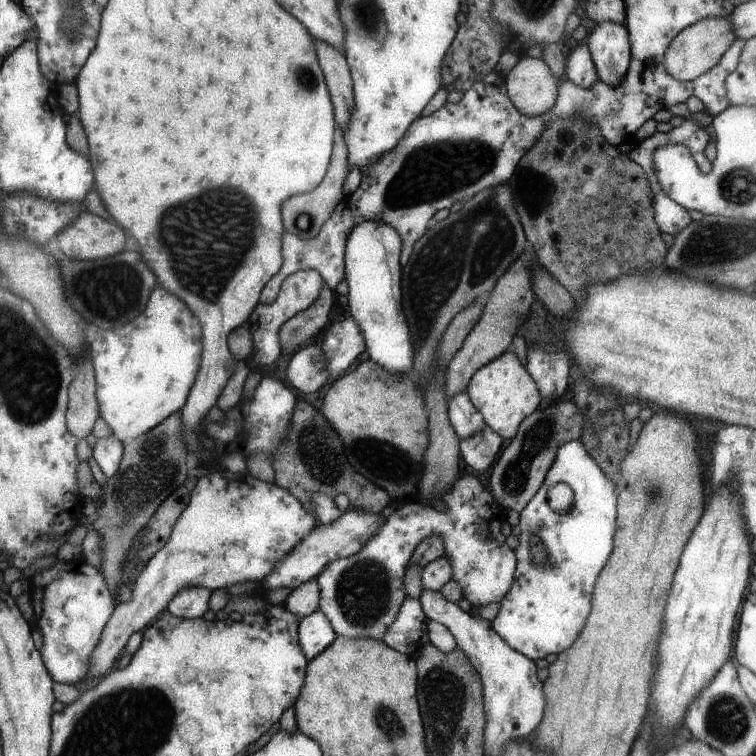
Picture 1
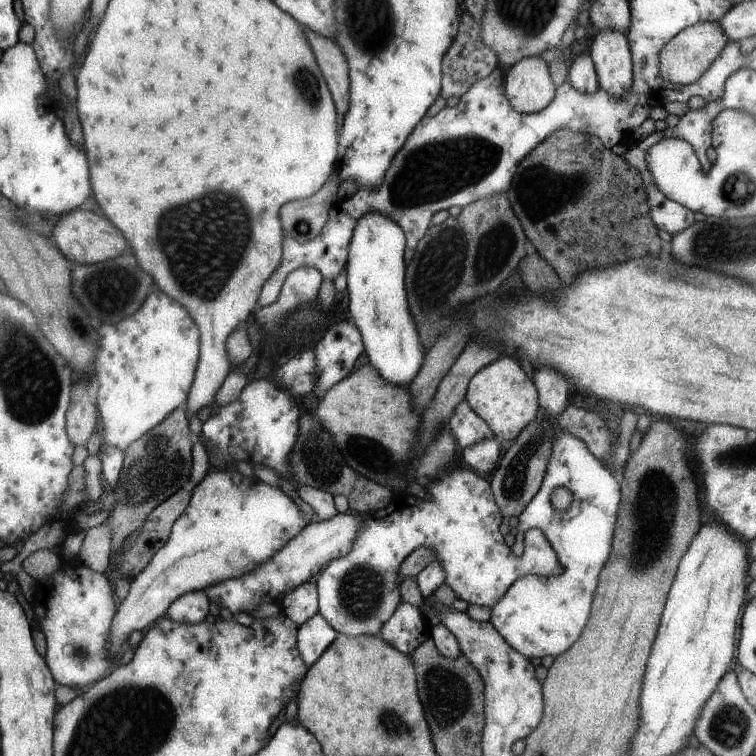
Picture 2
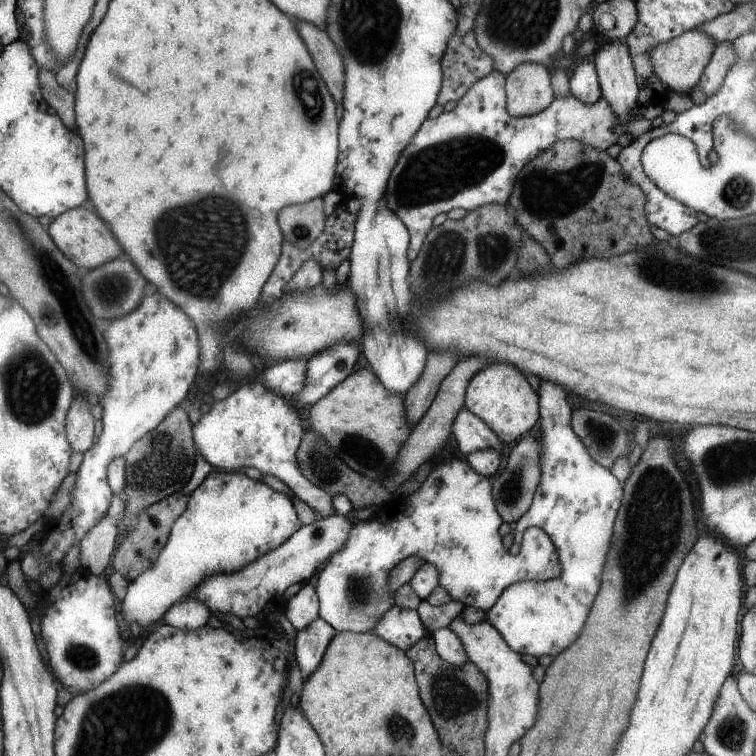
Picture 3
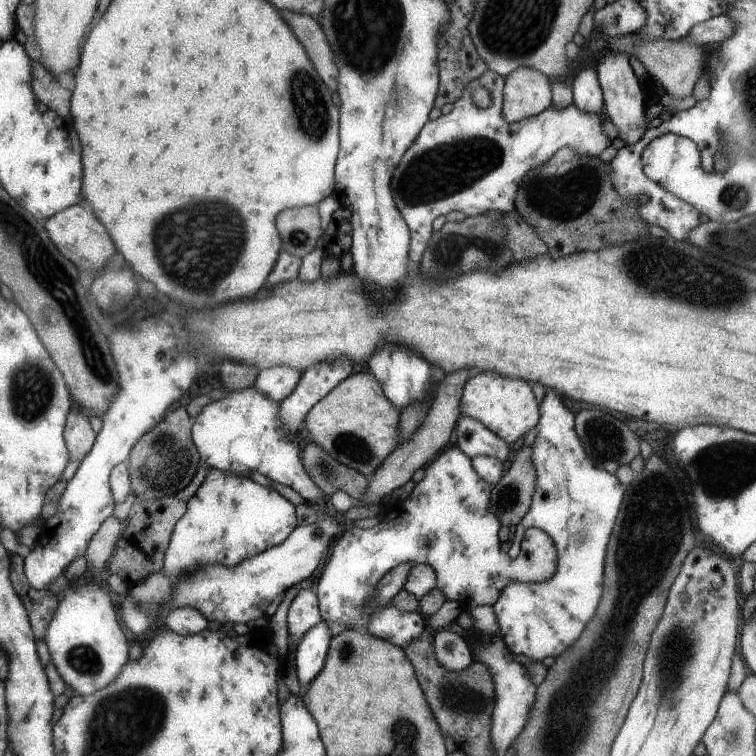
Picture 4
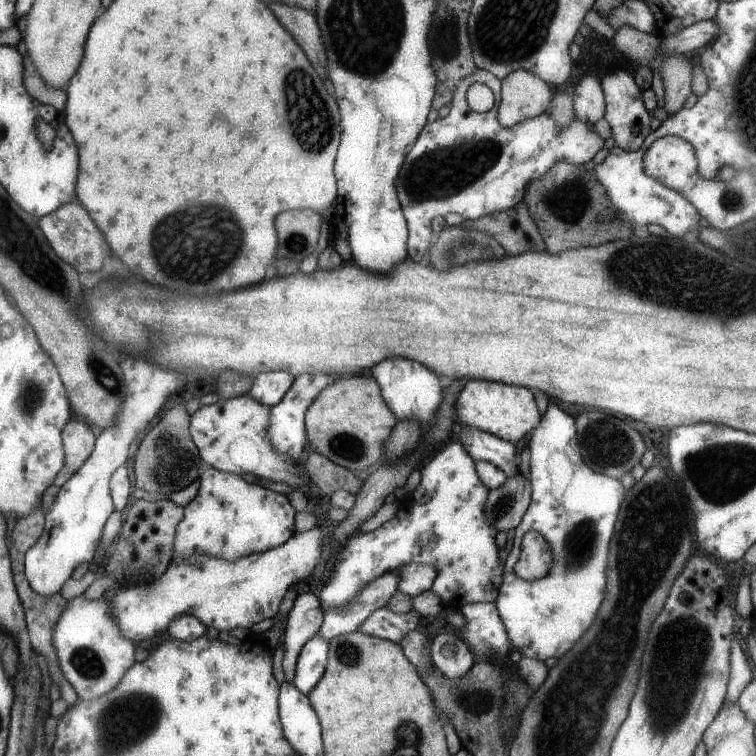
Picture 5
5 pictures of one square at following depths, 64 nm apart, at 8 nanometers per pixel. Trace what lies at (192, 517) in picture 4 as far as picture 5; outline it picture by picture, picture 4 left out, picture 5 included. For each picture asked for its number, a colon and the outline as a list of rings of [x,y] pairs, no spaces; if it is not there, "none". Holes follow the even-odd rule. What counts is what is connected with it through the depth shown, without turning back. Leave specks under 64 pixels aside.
5: [[[209,466],[203,468],[199,478],[199,492],[185,506],[183,520],[177,526],[171,560],[175,556],[185,560],[201,552],[201,556],[209,554],[235,562],[241,556],[245,558],[249,554],[261,554],[277,548],[287,542],[291,534],[295,534],[293,516],[297,510],[291,506],[285,494],[277,494],[269,488],[247,482],[243,476]]]

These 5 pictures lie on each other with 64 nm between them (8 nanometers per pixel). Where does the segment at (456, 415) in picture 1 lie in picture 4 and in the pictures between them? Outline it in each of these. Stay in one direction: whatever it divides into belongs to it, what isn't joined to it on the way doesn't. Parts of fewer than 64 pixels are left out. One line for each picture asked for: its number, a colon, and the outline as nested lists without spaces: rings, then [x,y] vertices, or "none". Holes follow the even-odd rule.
2: [[[461,400],[461,402],[453,408],[453,412],[451,412],[447,424],[449,424],[451,434],[453,434],[453,438],[455,438],[455,442],[457,442],[457,446],[459,446],[461,450],[465,450],[467,446],[471,446],[471,444],[475,444],[475,442],[483,442],[483,440],[495,438],[495,434],[493,434],[491,428],[485,424],[485,420],[483,420],[479,414],[475,414],[475,412],[467,406],[465,400]]]
3: [[[461,408],[457,412],[453,426],[451,426],[451,434],[455,436],[457,450],[463,456],[467,456],[475,450],[495,450],[497,454],[501,454],[501,450],[503,450],[503,444],[485,426],[485,422],[481,422],[473,414],[469,414],[465,408]]]
4: [[[459,416],[455,424],[457,448],[471,460],[475,456],[491,456],[499,464],[505,464],[509,456],[509,444],[491,434],[481,422]]]

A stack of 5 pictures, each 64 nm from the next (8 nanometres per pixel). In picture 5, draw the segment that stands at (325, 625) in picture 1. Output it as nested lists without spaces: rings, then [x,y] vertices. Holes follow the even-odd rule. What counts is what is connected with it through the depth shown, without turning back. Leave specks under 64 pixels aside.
[[[317,630],[313,638],[305,642],[305,646],[297,656],[297,668],[291,684],[299,692],[309,694],[309,690],[317,686],[319,678],[323,676],[323,670],[327,668],[327,652],[329,652],[329,642]]]

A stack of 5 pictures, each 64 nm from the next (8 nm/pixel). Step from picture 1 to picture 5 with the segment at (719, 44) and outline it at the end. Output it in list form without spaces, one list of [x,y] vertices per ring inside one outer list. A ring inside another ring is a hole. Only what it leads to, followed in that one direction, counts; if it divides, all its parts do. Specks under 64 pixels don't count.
[[[621,24],[615,32],[615,36],[611,38],[611,46],[617,54],[623,54],[629,60],[635,60],[637,66],[647,66],[651,72],[657,72],[663,78],[663,108],[667,108],[669,116],[673,116],[675,112],[683,110],[683,102],[687,100],[687,96],[691,94],[691,62],[687,60],[691,54],[663,54],[659,50],[659,36],[649,36],[649,34],[641,34],[631,26]]]

